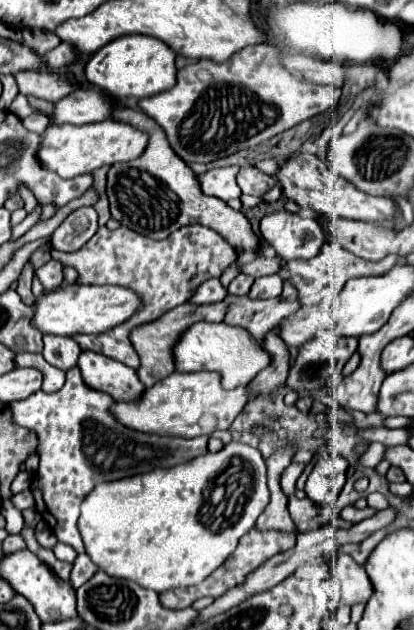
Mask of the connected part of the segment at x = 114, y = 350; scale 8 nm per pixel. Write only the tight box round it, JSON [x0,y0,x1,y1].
[50,225,238,369]

